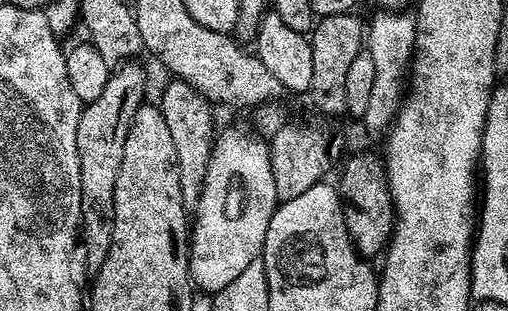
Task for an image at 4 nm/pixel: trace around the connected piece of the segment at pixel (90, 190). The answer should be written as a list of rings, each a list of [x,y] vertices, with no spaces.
[[[124,62],[112,71],[105,90],[84,107],[77,122],[77,154],[81,162],[81,254],[85,256],[88,275],[94,276],[104,265],[113,238],[113,194],[117,186],[117,170],[121,170],[121,150],[125,150],[125,134],[133,114],[145,103],[143,83],[147,72],[139,62]]]

